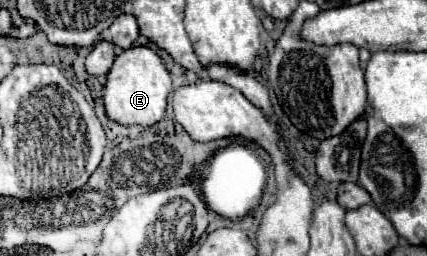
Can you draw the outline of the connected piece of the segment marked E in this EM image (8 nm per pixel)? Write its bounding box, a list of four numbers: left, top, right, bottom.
[104,46,172,126]

